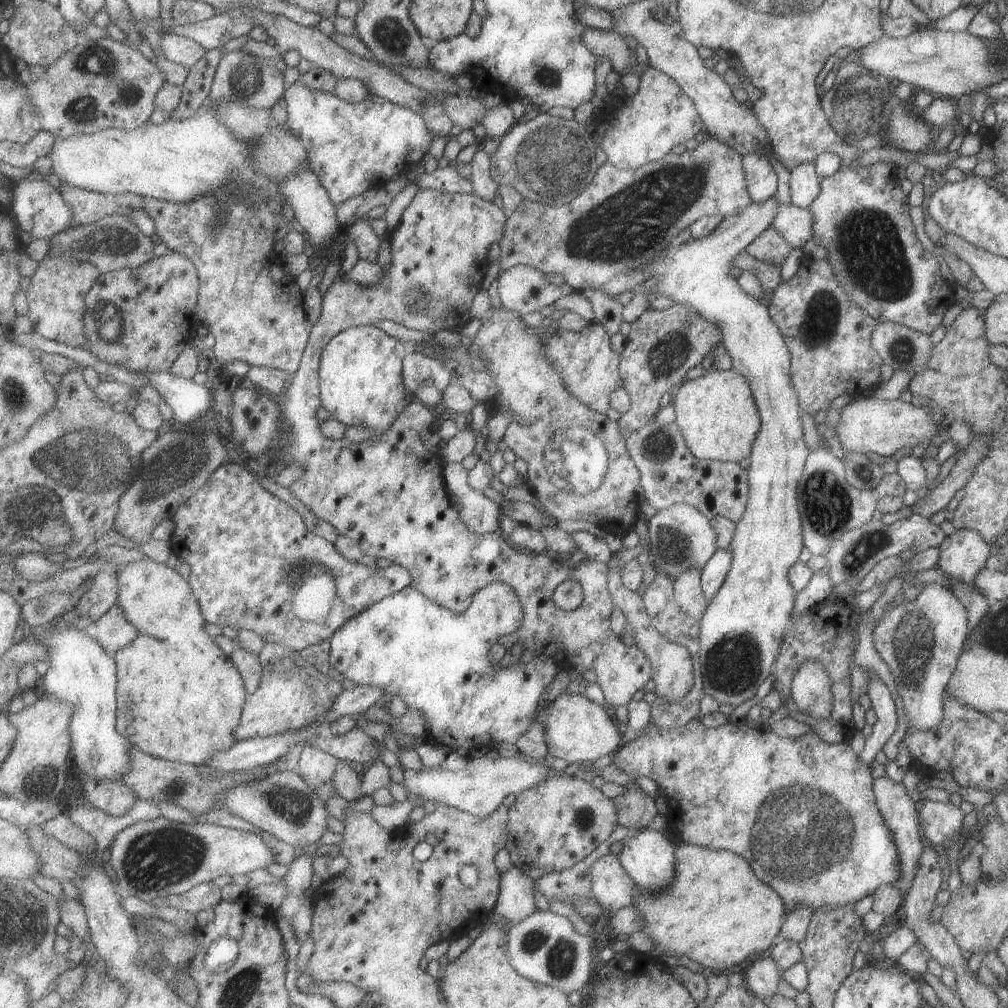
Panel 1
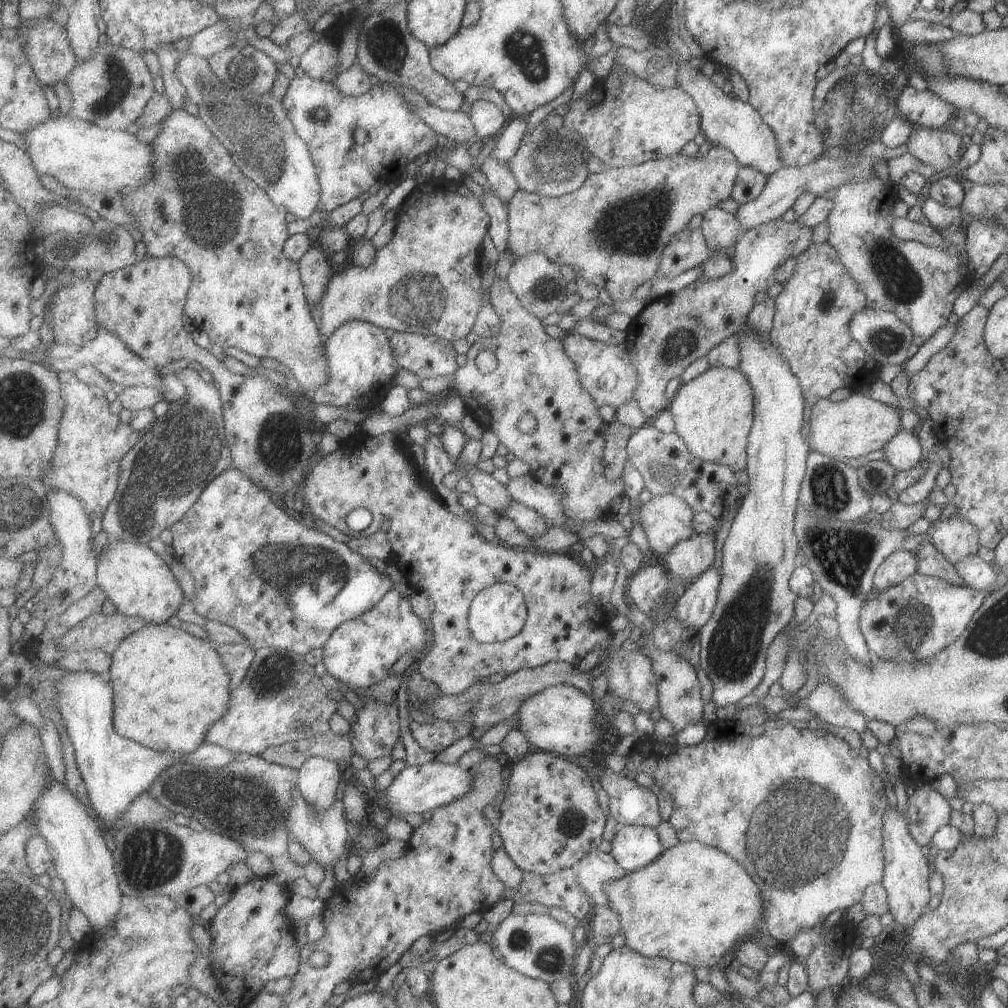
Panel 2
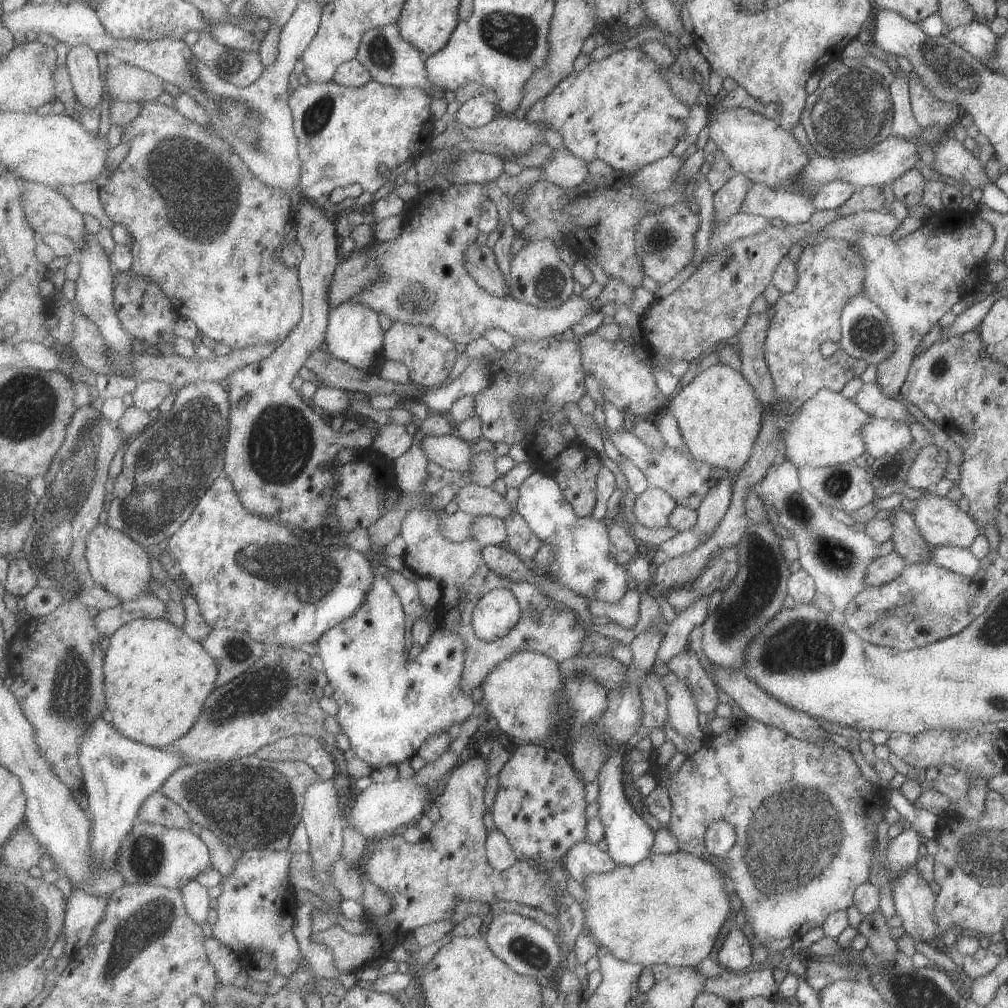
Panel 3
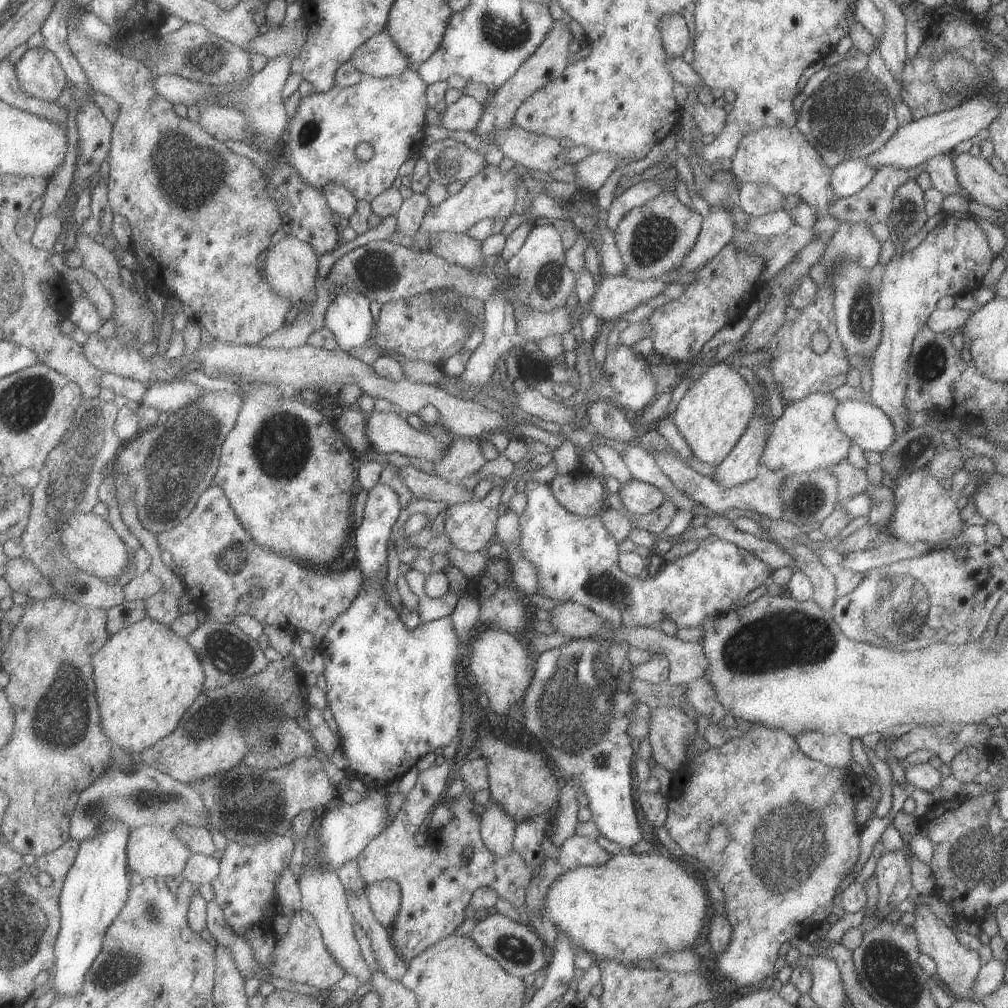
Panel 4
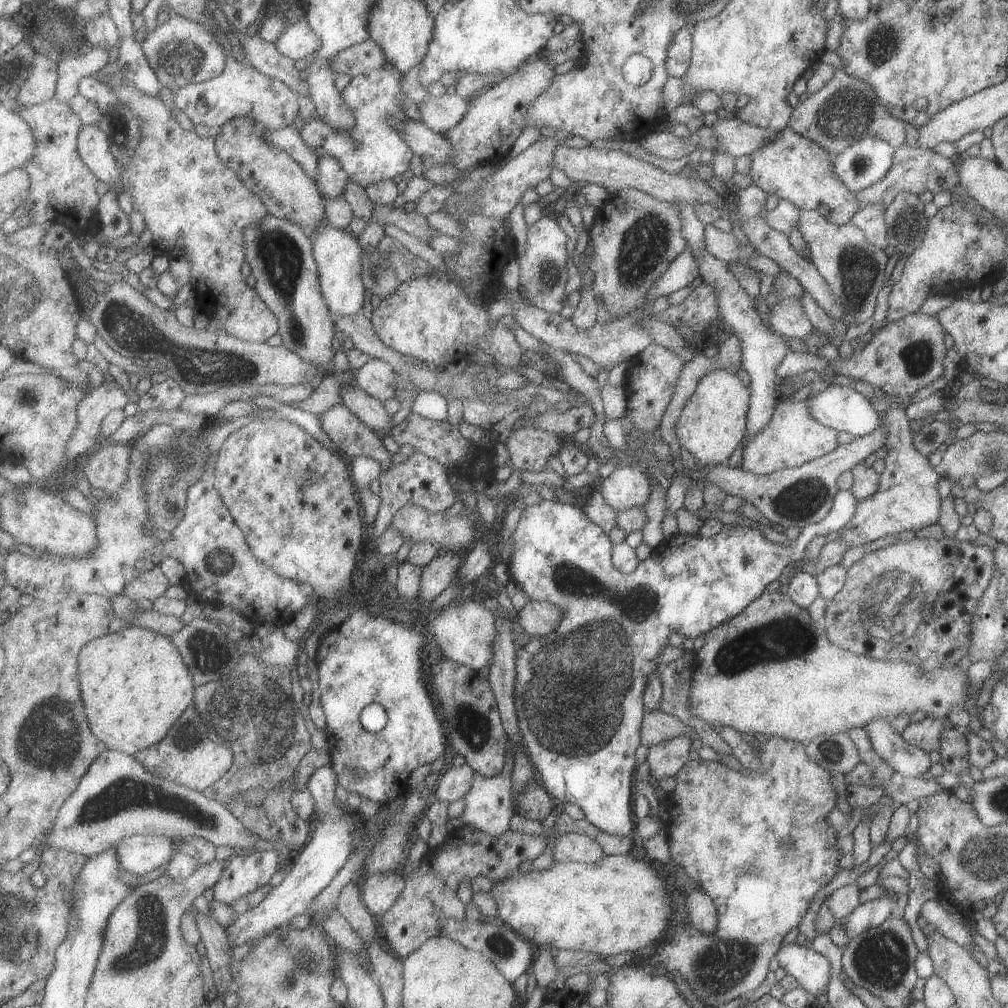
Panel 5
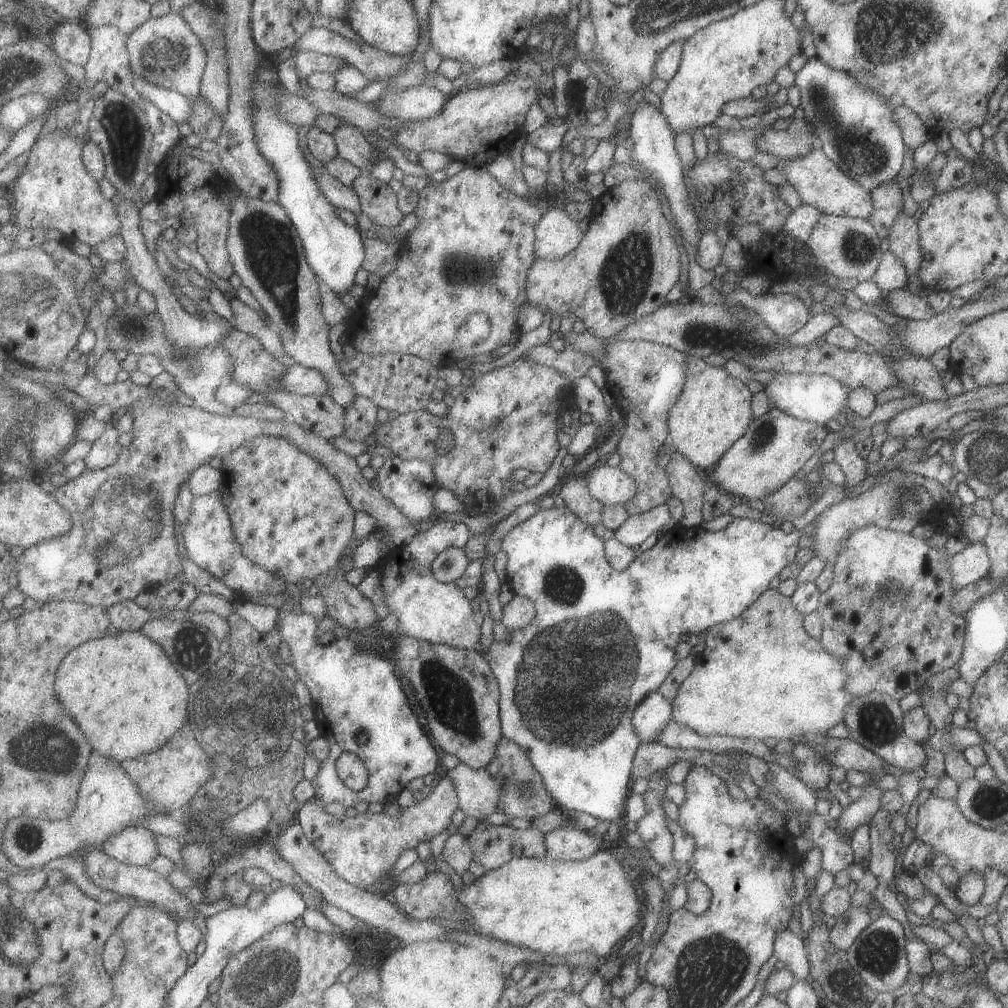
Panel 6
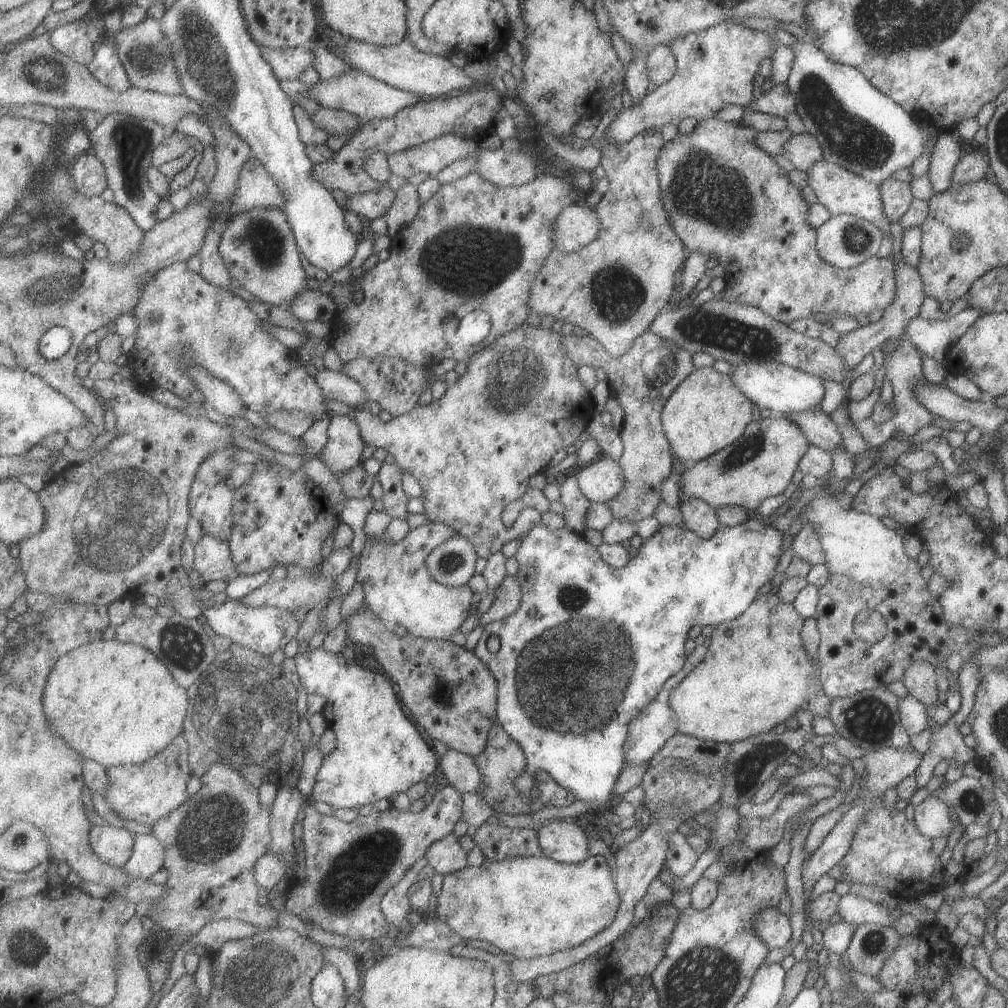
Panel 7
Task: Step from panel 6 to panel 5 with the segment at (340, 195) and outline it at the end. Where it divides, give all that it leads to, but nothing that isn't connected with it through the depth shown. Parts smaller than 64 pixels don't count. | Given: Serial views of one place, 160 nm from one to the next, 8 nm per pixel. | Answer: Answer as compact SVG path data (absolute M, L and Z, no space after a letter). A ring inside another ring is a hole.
M292 126L278 130L268 130L264 127L263 130L265 130L263 132L265 140L291 154L293 159L305 168L309 176L316 182L319 181L320 158L311 150L311 146L304 142L299 130L295 130Z

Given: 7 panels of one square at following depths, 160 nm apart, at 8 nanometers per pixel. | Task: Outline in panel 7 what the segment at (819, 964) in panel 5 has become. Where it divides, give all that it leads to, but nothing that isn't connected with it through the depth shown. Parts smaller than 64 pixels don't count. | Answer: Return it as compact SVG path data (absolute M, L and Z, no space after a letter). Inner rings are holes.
M776 906L759 909L752 920L752 929L769 950L785 946L792 935L788 916Z

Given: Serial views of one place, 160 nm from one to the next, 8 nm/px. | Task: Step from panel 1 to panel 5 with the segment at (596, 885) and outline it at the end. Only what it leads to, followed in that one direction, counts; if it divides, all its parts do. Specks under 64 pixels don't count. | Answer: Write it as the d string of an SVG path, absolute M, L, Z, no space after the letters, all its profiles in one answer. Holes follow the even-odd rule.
M563 834L553 842L553 861L557 863L595 863L604 854L594 839L585 834Z

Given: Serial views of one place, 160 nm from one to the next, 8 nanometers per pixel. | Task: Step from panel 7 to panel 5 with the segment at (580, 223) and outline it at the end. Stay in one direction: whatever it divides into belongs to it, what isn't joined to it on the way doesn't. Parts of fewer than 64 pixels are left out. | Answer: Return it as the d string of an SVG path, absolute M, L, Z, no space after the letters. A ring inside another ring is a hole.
M549 216L540 217L527 227L525 254L517 258L520 264L520 289L525 290L528 302L549 313L559 313L564 306L564 287L567 282L567 252L565 251L566 237L559 228L557 219Z

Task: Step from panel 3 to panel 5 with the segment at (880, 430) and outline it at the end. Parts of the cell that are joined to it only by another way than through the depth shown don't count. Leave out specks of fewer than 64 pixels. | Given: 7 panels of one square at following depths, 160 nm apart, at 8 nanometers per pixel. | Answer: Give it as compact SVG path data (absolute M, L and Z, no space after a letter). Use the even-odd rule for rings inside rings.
M828 384L827 388L823 388L821 392L817 392L817 394L811 393L806 400L811 416L817 422L837 433L850 434L853 436L853 439L867 436L869 432L873 432L875 428L879 428L882 425L879 418L880 413L876 412L868 399L856 392L852 385L835 386L835 384Z

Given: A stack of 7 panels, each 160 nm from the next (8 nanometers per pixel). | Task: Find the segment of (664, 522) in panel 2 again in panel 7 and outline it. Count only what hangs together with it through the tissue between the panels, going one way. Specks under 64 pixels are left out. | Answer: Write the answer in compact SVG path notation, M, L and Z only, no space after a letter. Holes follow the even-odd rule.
M609 457L592 461L574 475L581 494L594 503L605 503L623 486L622 468Z

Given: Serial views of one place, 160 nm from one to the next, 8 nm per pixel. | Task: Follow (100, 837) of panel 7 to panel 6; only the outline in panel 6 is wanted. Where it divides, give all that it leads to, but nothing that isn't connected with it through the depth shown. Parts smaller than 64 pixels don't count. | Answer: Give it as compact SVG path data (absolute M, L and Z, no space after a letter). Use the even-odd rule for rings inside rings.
M127 827L105 840L102 849L128 865L145 866L159 855L156 833L143 827Z

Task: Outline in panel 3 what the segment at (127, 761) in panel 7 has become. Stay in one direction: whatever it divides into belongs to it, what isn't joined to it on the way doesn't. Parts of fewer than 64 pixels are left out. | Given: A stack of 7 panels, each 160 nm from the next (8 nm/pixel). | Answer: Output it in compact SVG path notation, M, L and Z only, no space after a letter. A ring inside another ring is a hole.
M137 618L116 630L110 639L104 660L108 714L126 737L160 749L169 748L177 739L188 734L200 718L208 696L216 686L219 666L213 655L193 640L181 627L169 620Z

